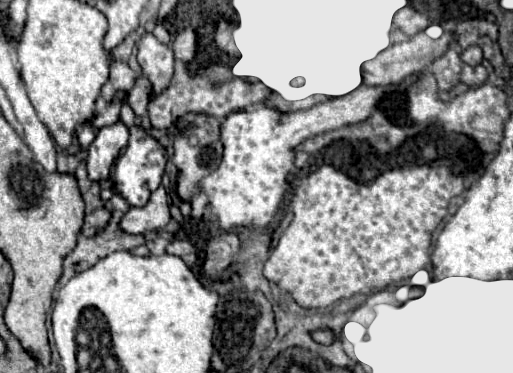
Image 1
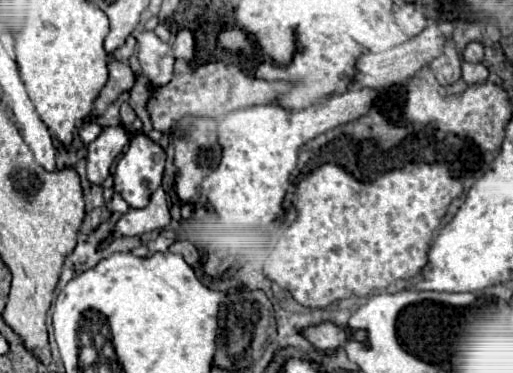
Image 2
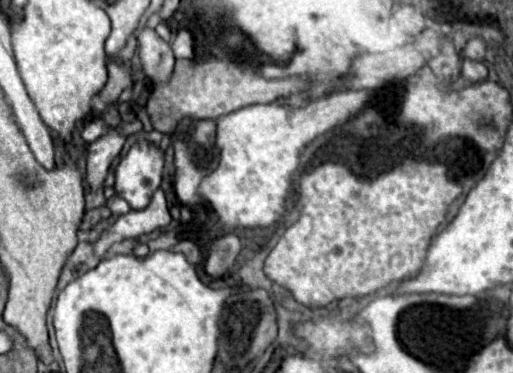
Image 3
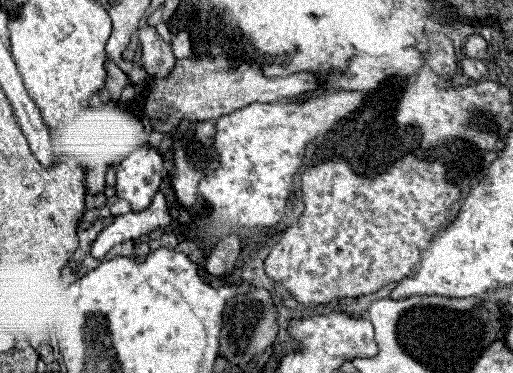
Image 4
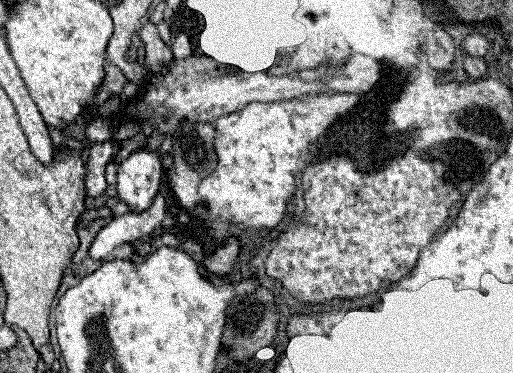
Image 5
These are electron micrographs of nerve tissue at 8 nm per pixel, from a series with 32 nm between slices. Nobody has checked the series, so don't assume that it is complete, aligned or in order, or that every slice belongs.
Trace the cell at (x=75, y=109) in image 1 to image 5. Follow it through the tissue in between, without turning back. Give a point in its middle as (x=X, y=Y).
(x=58, y=37)

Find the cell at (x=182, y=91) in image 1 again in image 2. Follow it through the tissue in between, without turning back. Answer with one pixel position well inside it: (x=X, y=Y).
(x=214, y=89)

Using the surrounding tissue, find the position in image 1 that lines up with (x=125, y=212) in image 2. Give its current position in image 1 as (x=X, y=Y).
(x=125, y=212)

